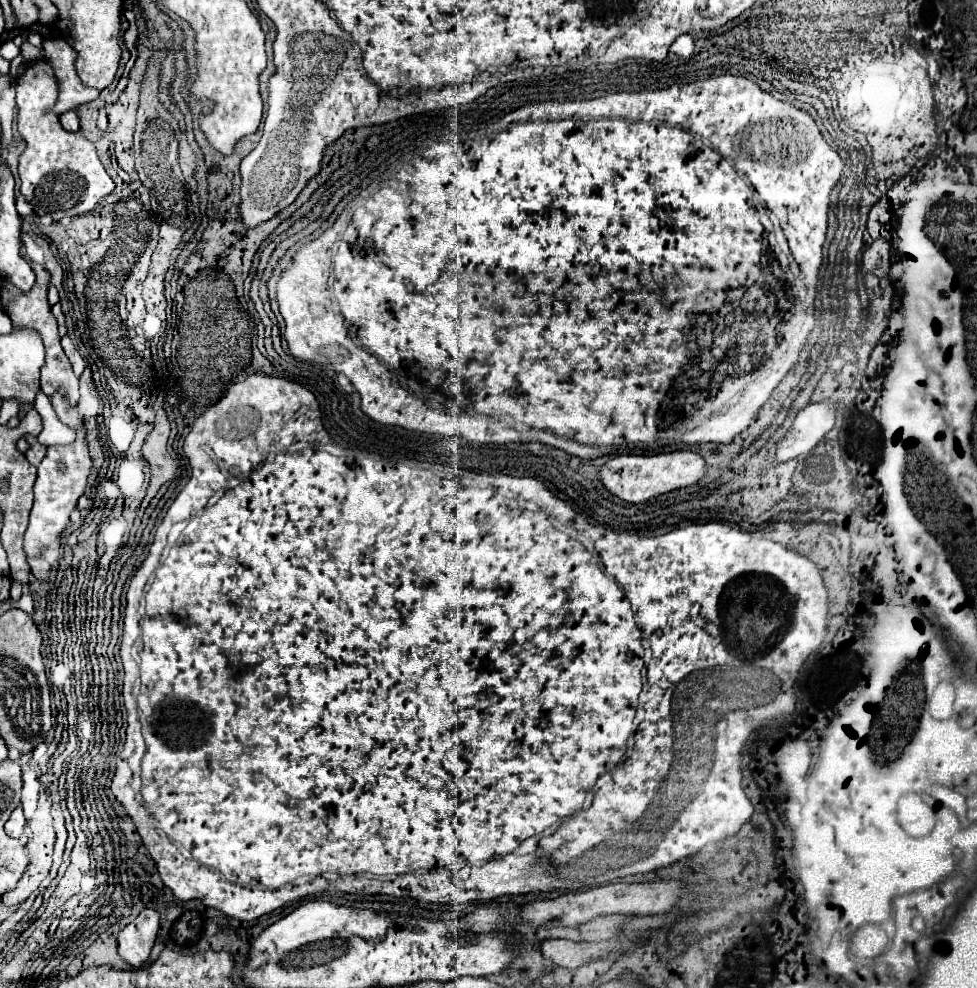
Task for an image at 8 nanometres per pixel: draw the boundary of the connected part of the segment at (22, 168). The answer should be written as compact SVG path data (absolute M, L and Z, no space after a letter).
M46 60L28 64L26 72L16 80L16 106L18 106L18 132L26 148L20 154L18 174L22 180L20 192L32 204L34 214L62 220L90 212L104 196L114 190L112 178L106 174L96 148L84 138L82 132L66 132L56 114L48 114L58 98L58 82L52 66Z

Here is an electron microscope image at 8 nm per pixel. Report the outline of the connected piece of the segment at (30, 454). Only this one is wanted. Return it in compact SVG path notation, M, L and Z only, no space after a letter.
M26 434L24 435L24 438L30 444L30 448L25 453L25 456L30 464L38 467L46 455L47 448L38 442L37 437Z

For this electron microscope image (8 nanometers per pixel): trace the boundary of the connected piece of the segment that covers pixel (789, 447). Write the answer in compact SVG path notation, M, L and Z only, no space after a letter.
M830 400L802 408L790 430L778 440L774 462L788 462L810 452L824 438L824 434L832 430L834 414L836 406Z

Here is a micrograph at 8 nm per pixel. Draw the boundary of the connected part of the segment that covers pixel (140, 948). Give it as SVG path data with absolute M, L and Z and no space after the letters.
M152 908L142 910L124 930L118 934L118 954L132 968L140 968L154 946L158 934L160 914Z

